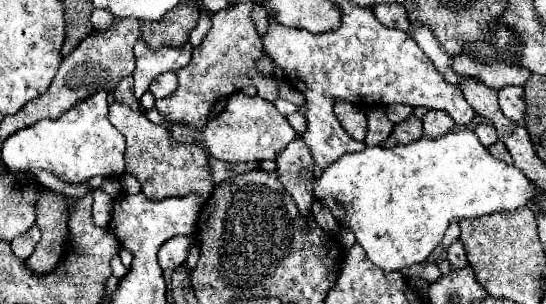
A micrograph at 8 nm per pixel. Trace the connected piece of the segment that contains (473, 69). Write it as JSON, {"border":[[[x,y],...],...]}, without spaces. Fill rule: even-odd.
{"border":[[[456,55],[456,71],[464,71],[468,77],[484,81],[484,85],[492,89],[502,89],[506,85],[524,85],[524,81],[530,77],[530,73],[524,69],[508,65],[478,65],[464,55]]]}

